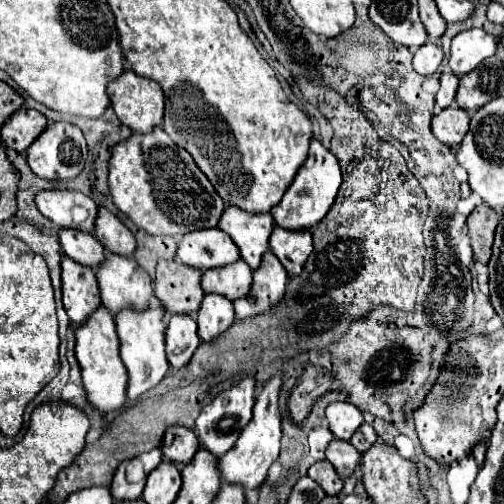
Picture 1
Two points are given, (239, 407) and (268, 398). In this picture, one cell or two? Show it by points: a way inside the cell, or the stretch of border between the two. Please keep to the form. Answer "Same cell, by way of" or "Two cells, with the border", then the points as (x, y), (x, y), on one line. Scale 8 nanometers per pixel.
Two cells, with the border (219, 457), (230, 451), (230, 448), (234, 446), (246, 424), (253, 418), (255, 397)

